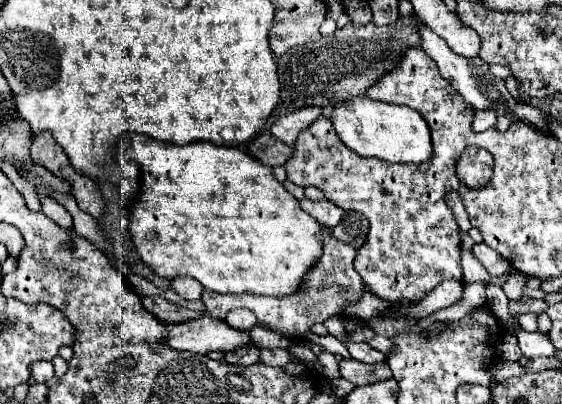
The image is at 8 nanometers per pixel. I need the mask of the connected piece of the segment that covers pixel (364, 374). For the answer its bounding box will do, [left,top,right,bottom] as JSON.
[340,358,392,386]

